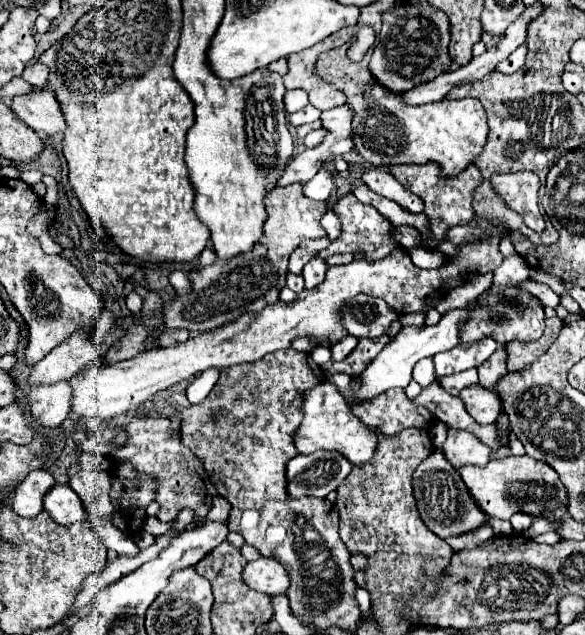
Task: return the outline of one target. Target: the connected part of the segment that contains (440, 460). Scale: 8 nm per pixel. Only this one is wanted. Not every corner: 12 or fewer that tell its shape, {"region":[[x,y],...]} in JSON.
{"region":[[443,450],[413,474],[421,520],[439,538],[511,524],[487,516]]}

